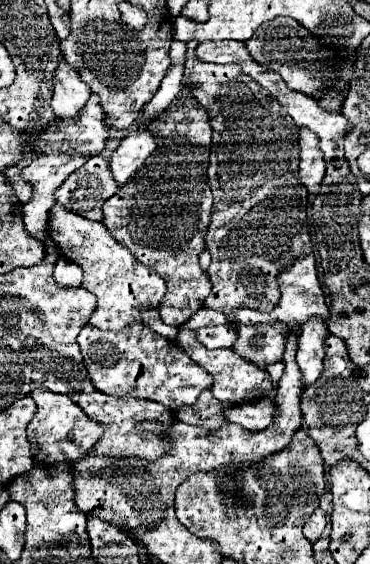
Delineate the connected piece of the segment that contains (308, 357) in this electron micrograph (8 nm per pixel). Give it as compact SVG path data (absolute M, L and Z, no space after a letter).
M310 319L306 327L302 327L298 337L298 353L296 361L304 375L304 387L312 385L322 369L324 369L324 343L328 337L328 327L320 319Z

